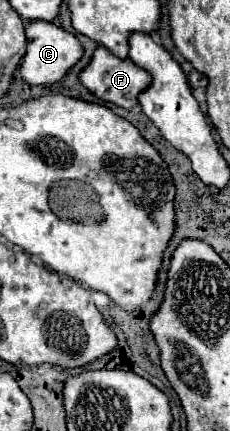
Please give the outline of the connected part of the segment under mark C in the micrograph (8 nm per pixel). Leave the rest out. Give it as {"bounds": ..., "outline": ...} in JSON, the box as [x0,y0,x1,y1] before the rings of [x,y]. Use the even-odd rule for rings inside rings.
{"bounds":[18,22,82,84],"outline":[[[28,22],[26,24],[26,40],[28,48],[22,56],[22,62],[18,66],[18,74],[28,84],[52,84],[58,82],[82,56],[82,46],[78,38],[52,22]]]}

